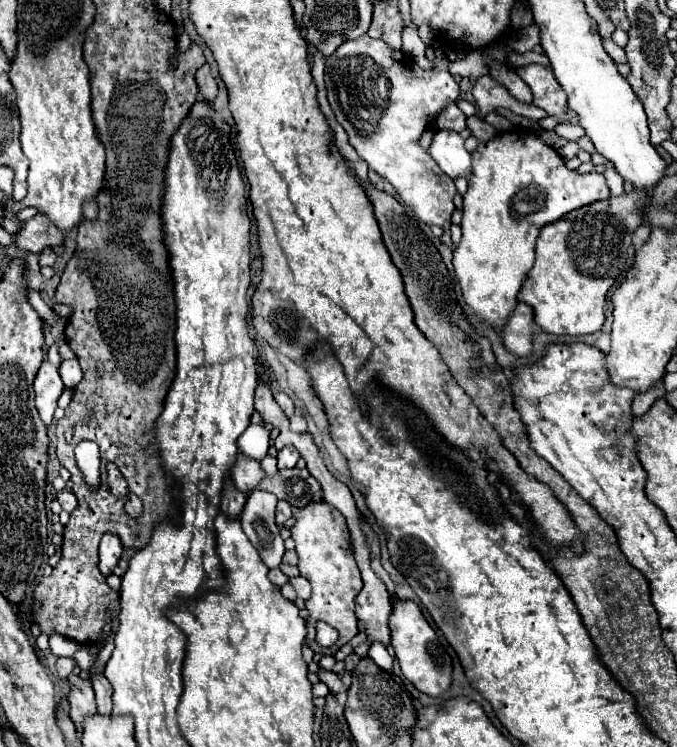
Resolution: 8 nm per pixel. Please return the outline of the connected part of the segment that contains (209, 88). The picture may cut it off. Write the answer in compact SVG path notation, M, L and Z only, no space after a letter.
M204 63L198 73L196 73L196 81L198 81L198 87L200 87L200 95L206 97L206 101L214 101L216 93L218 93L218 85L216 85L216 79L212 75L212 69L208 63Z

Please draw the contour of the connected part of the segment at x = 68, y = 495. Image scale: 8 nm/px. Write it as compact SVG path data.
M60 489L58 493L56 493L56 499L58 499L58 503L62 505L62 509L64 511L68 511L68 513L72 513L74 509L76 509L76 495L70 491L70 489Z

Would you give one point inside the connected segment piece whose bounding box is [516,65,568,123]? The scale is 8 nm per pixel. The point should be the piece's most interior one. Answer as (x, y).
(548, 95)

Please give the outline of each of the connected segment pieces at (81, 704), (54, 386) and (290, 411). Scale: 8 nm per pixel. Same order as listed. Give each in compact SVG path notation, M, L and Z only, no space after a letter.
M76 675L68 677L72 691L68 695L68 703L70 703L70 719L74 721L76 729L82 731L84 719L88 715L96 713L96 699L94 699L94 691L92 691L92 683L86 679L80 679Z
M44 361L34 379L34 393L36 393L36 409L46 425L50 425L54 419L56 401L62 395L62 391L64 391L64 383L60 379L58 367Z
M278 393L274 399L276 399L276 403L280 405L280 409L284 411L286 417L292 417L294 415L294 403L292 403L292 399L286 393Z

